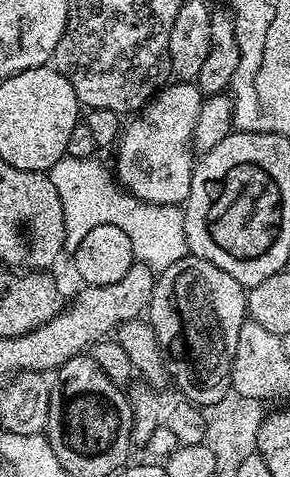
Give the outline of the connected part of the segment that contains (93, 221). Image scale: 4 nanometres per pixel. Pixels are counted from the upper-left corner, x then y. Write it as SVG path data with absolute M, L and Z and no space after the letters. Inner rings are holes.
M64 156L48 172L50 182L60 196L61 210L64 212L65 244L63 249L72 252L77 248L84 237L93 228L100 226L114 226L121 228L125 235L129 236L133 246L133 254L137 261L145 262L154 270L163 270L174 262L183 261L189 253L186 234L185 211L179 206L156 205L153 202L145 202L135 197L121 185L114 183L113 175L98 162L96 158L88 157L78 159L72 156Z

